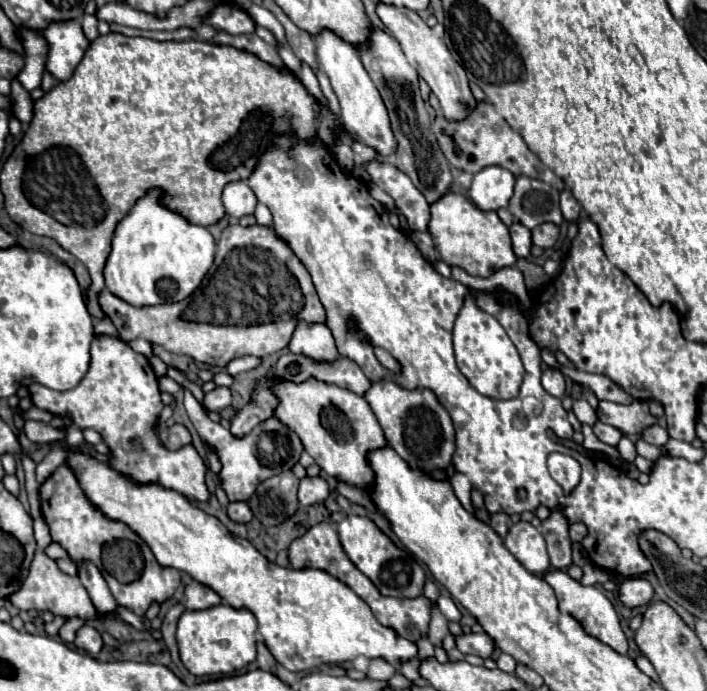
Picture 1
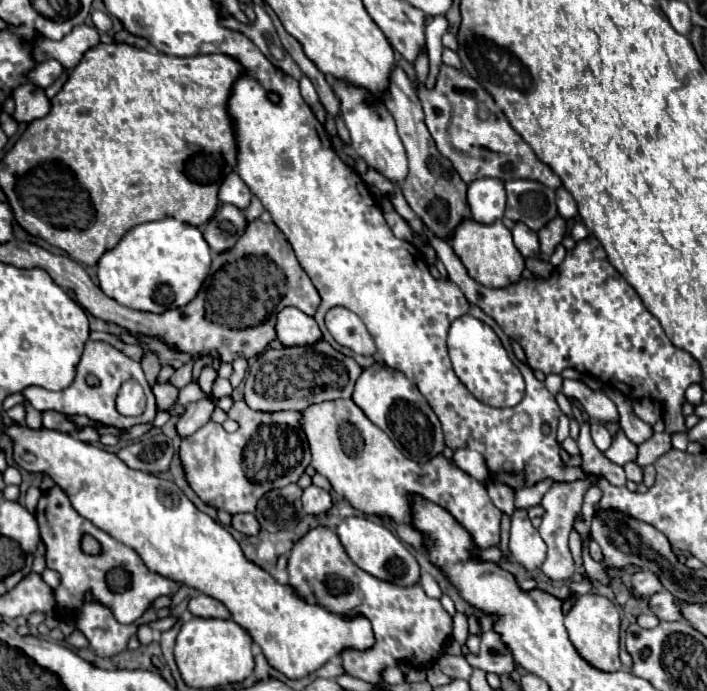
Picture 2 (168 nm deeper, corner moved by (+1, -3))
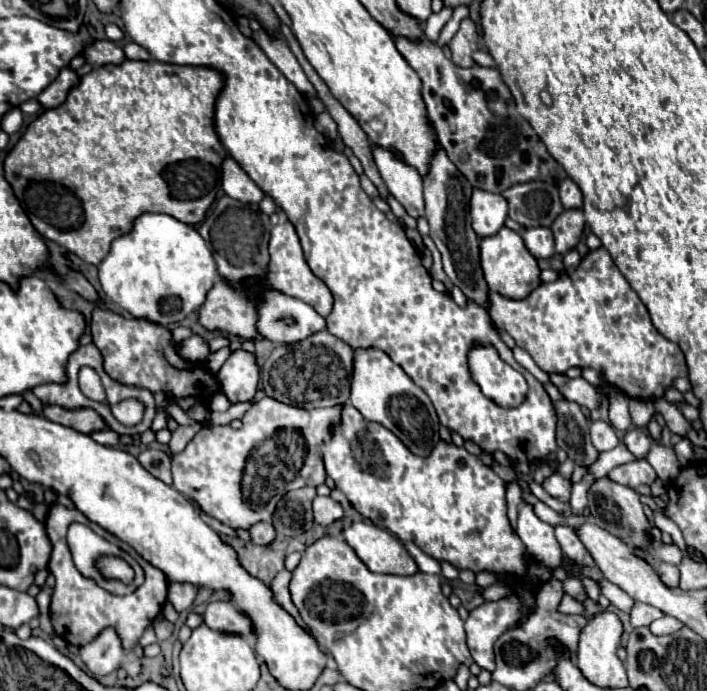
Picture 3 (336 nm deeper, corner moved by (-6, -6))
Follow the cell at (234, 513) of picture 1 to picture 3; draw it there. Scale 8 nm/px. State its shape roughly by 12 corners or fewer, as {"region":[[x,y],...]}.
{"region":[[257,522],[249,528],[253,544],[271,544],[275,528],[271,522]]}

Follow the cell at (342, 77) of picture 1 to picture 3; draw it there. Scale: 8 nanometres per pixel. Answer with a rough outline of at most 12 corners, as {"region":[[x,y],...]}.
{"region":[[371,144],[387,190],[423,216],[421,174],[393,150]]}

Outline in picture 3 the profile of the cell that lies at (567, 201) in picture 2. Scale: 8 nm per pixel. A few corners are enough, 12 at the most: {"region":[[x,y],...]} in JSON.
{"region":[[565,178],[559,184],[563,208],[581,208],[583,196],[579,186]]}

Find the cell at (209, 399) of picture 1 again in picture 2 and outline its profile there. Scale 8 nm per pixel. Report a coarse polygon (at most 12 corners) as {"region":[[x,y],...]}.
{"region":[[210,399],[190,403],[176,423],[180,437],[192,435],[210,421]]}

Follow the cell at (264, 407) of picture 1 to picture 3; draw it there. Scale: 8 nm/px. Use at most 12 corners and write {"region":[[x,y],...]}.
{"region":[[317,332],[277,346],[263,392],[327,408],[351,394],[353,350]]}

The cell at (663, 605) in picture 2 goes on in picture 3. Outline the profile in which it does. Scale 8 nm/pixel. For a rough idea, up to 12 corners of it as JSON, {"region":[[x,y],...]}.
{"region":[[635,602],[631,608],[633,628],[649,626],[663,616],[653,606]]}

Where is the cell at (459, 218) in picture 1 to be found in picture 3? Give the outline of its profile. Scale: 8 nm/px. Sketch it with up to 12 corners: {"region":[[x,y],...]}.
{"region":[[503,226],[481,238],[489,290],[519,300],[541,284],[523,238]]}

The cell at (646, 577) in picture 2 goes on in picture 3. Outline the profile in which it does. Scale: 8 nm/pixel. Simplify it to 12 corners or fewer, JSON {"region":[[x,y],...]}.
{"region":[[661,562],[657,566],[659,578],[665,586],[679,586],[679,568]]}

